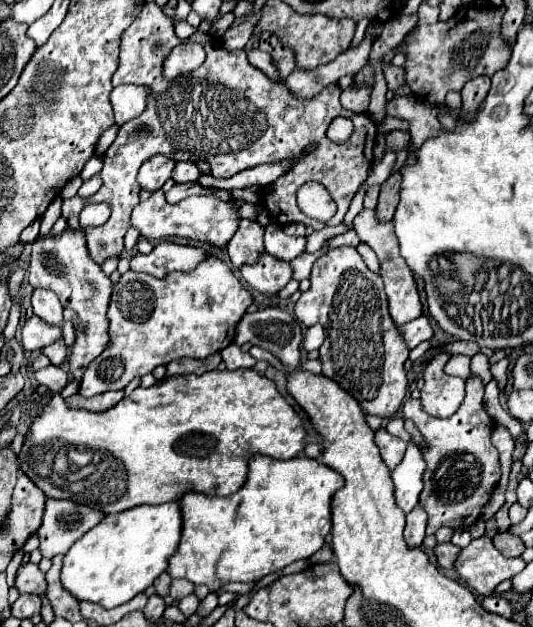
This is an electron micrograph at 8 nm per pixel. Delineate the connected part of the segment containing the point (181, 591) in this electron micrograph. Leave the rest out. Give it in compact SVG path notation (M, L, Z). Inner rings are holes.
M173 579L171 587L169 587L169 597L175 599L175 601L179 601L179 599L187 597L189 593L193 593L193 589L195 589L193 583L189 583L185 579Z

